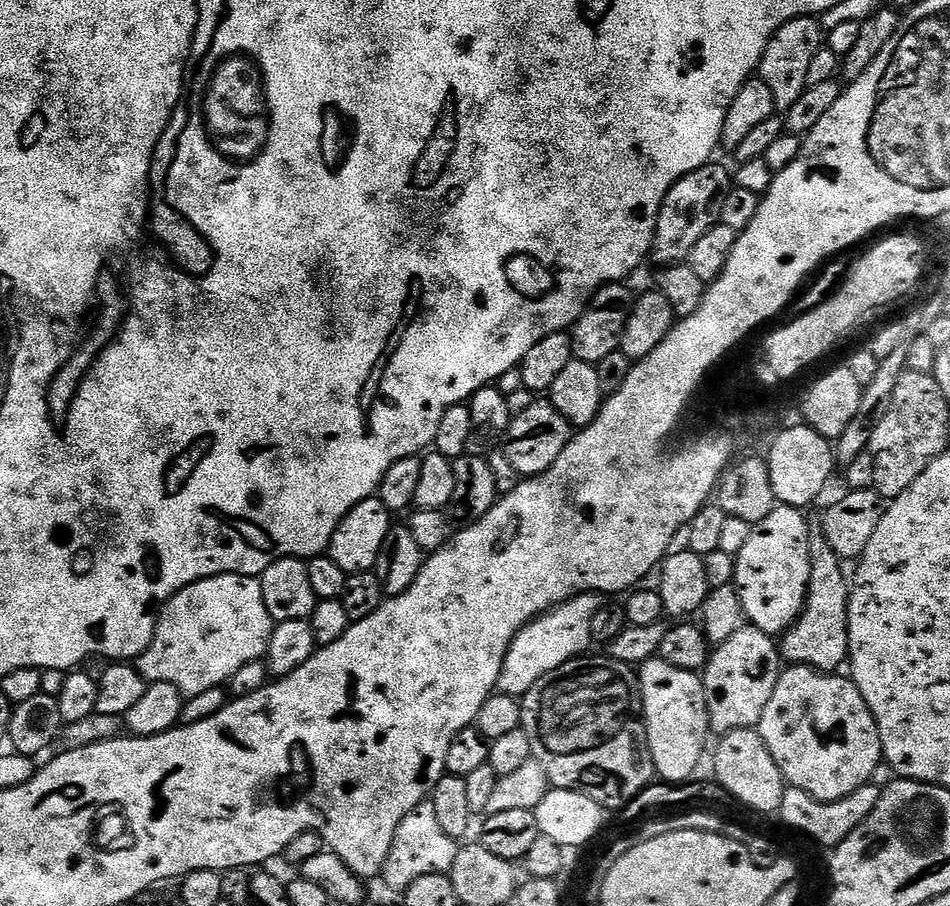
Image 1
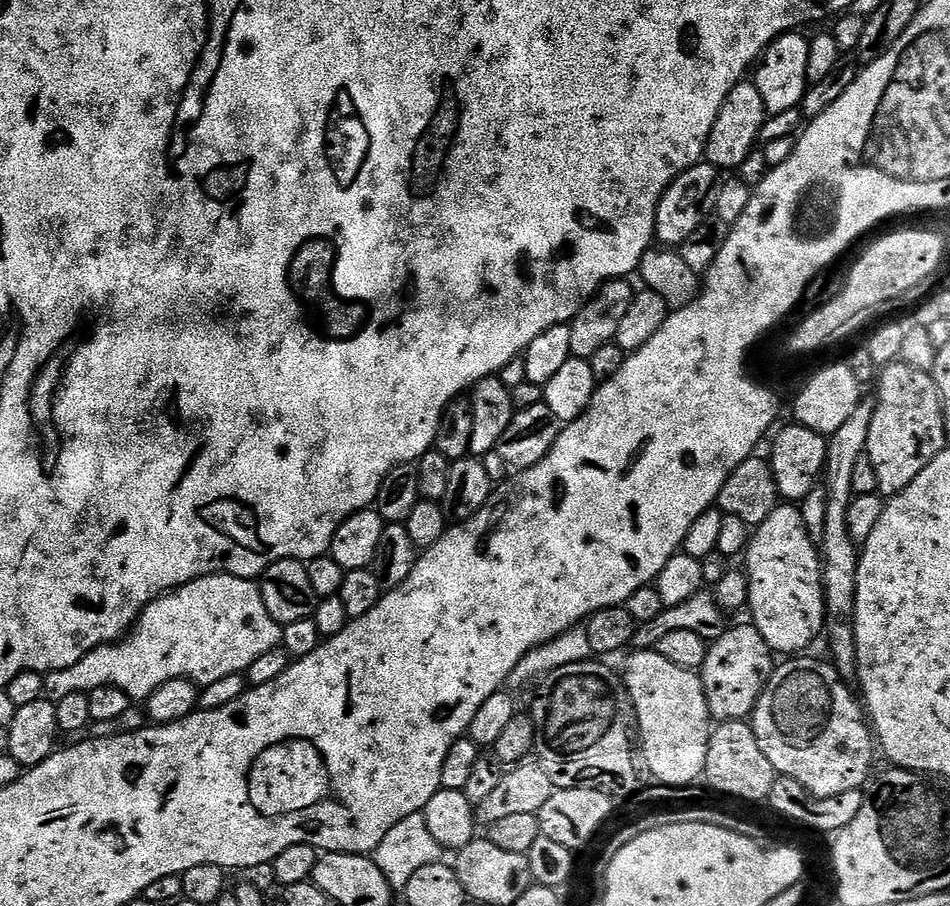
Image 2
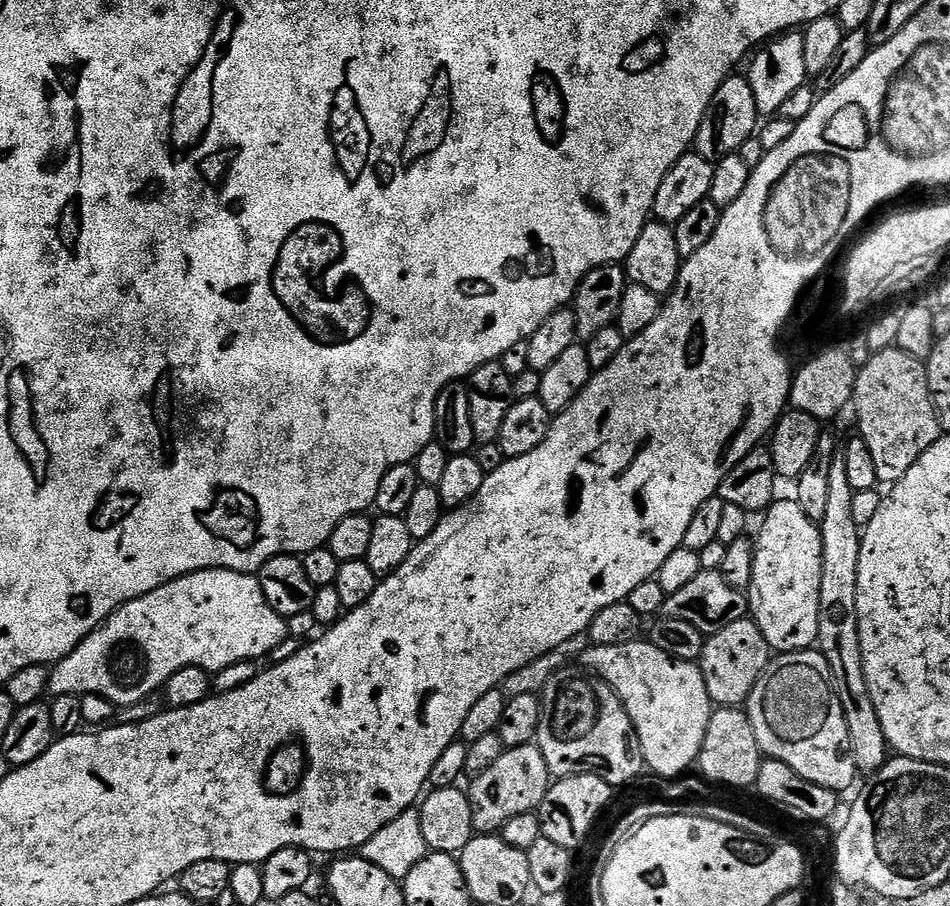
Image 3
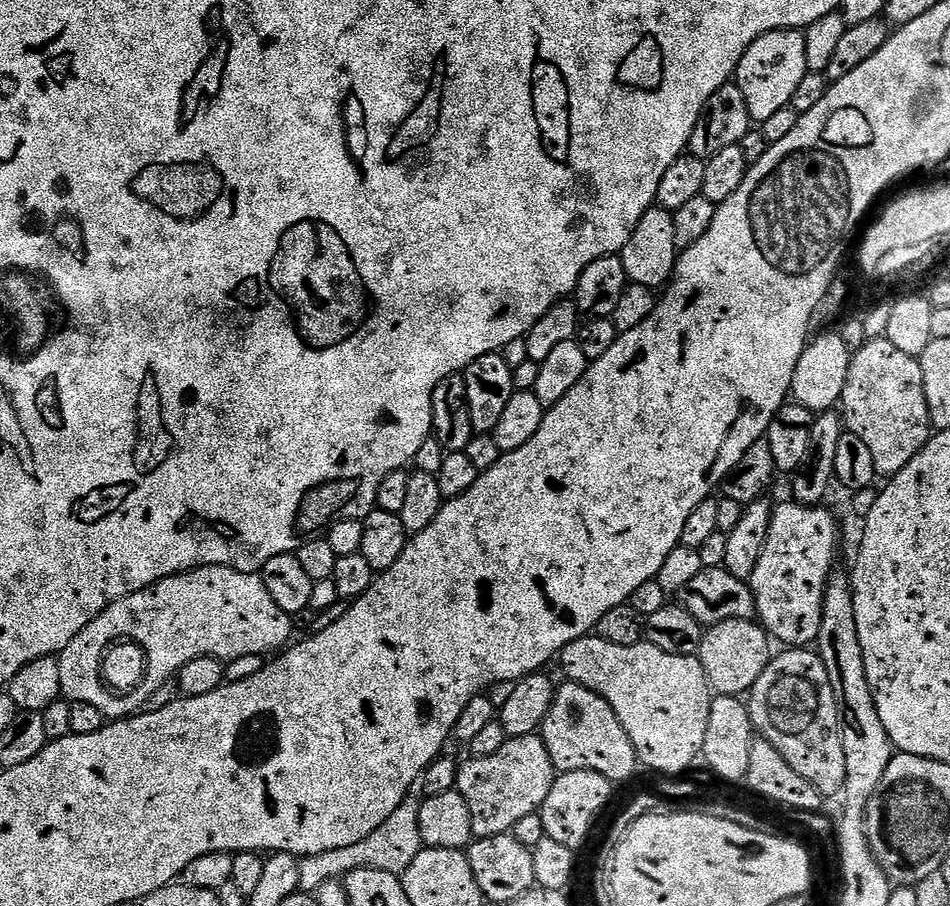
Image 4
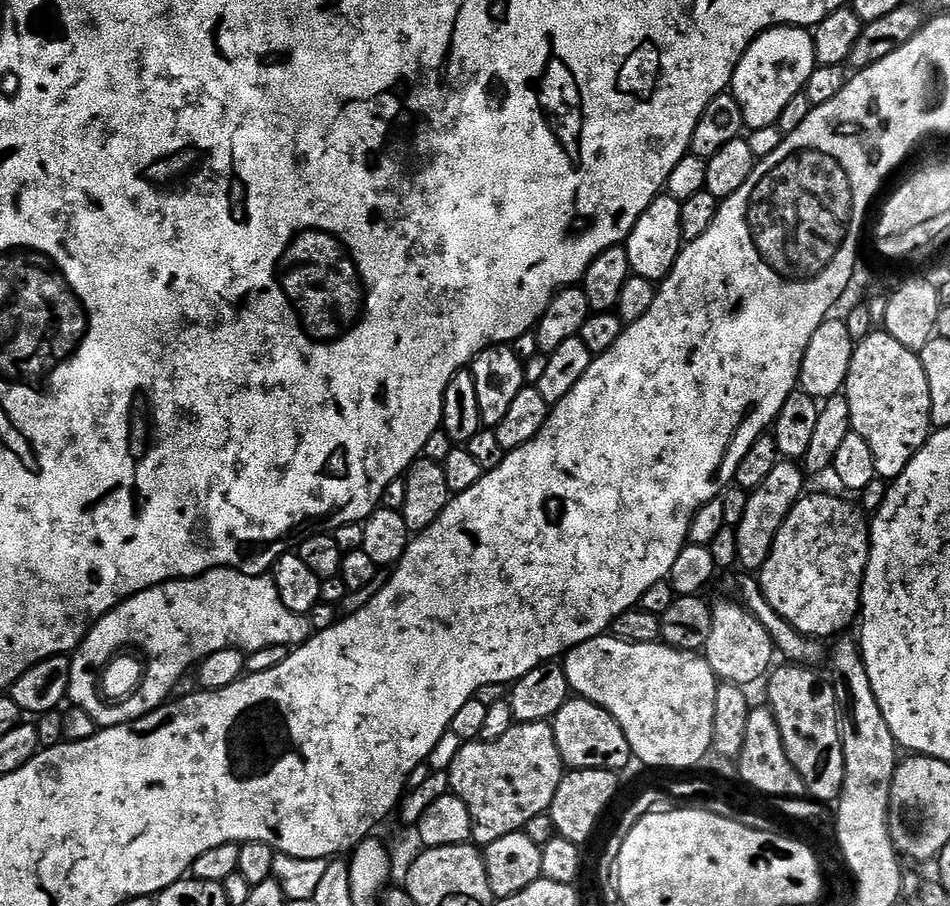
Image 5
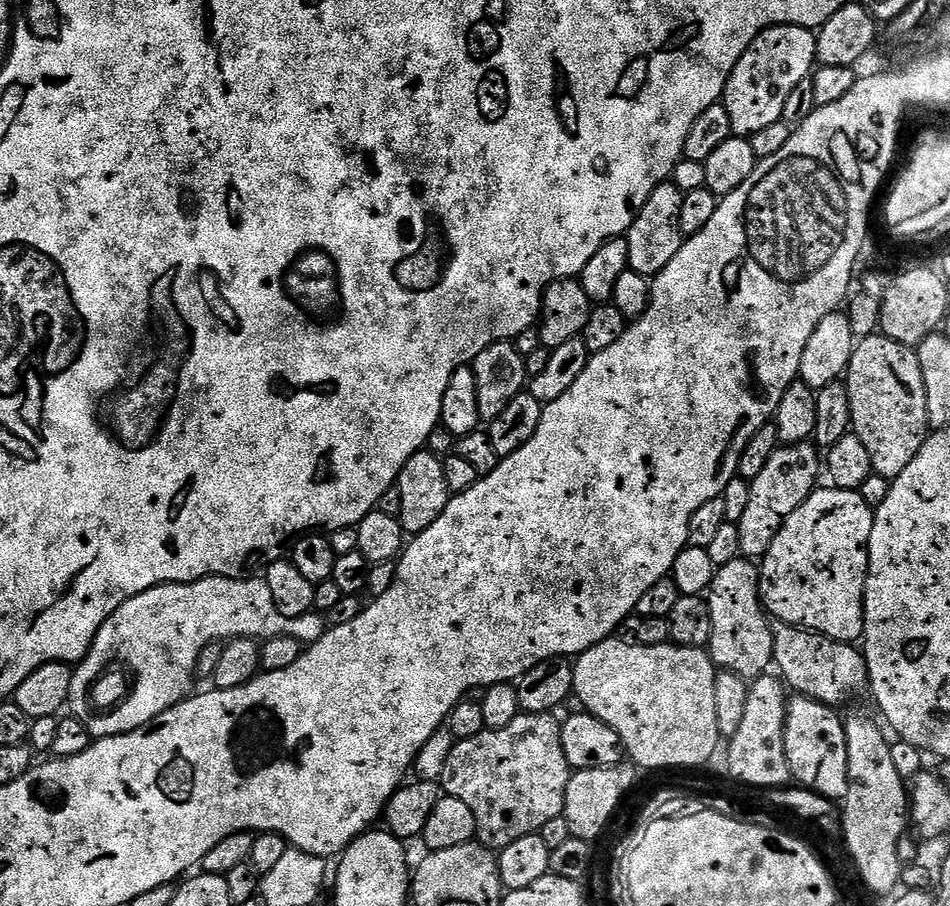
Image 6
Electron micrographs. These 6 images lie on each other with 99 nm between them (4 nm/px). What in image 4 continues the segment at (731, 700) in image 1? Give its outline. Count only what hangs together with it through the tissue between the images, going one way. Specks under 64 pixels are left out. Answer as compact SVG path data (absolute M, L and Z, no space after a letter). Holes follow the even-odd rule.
M730 620L709 627L704 633L698 658L706 670L713 693L739 697L751 693L774 655L771 646L768 633L756 620Z

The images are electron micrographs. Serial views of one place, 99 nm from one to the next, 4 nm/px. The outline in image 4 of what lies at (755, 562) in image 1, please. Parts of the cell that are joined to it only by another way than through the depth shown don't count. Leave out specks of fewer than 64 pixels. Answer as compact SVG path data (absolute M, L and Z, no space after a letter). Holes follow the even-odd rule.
M776 504L772 513L770 534L766 538L766 550L758 558L758 570L754 570L750 585L756 599L758 620L773 641L781 640L784 646L812 646L820 639L824 592L833 575L832 563L836 560L836 547L840 544L840 528L824 506L806 504Z

